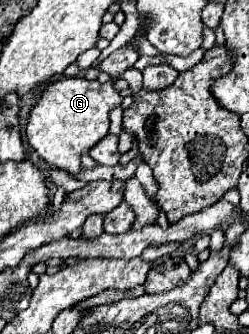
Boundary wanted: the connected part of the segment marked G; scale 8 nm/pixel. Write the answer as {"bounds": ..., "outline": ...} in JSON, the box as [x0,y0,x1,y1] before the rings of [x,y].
{"bounds":[26,24,146,176],"outline":[[[140,24],[136,36],[128,44],[124,44],[122,48],[118,48],[116,52],[112,52],[108,58],[104,58],[100,62],[100,70],[108,72],[112,80],[100,84],[98,80],[90,82],[80,76],[74,76],[74,78],[64,76],[56,82],[50,82],[48,88],[42,92],[42,98],[36,102],[36,106],[30,112],[30,120],[26,126],[26,138],[28,138],[30,146],[50,166],[62,168],[70,176],[76,176],[78,172],[82,172],[80,156],[86,154],[90,148],[94,148],[108,134],[110,112],[116,106],[120,106],[120,102],[122,102],[122,96],[114,88],[114,82],[118,80],[118,74],[132,68],[134,62],[140,58],[140,52],[134,46],[134,40],[138,36],[144,36],[144,30],[146,30],[146,26]]]}

